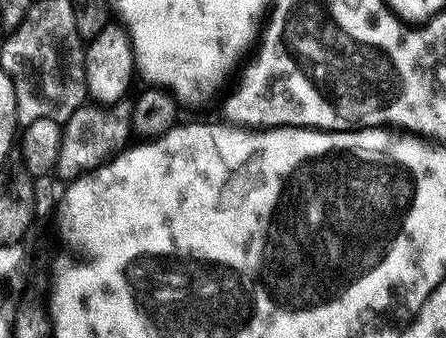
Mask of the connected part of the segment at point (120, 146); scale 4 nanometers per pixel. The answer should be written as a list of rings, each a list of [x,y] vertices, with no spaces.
[[[122,102],[108,106],[82,106],[79,110],[75,110],[75,114],[71,114],[71,118],[64,121],[61,130],[56,175],[61,175],[62,181],[65,182],[75,180],[86,172],[96,172],[118,152],[124,152],[131,140],[129,115],[132,109],[132,103]]]

